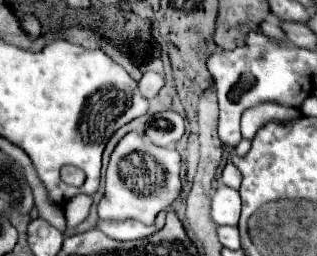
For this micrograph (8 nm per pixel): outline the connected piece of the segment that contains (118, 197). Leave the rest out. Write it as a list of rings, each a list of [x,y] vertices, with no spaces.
[[[127,133],[115,151],[105,173],[105,195],[99,201],[101,219],[137,219],[153,225],[159,211],[169,207],[181,191],[181,155],[175,149],[153,145],[143,135]]]

